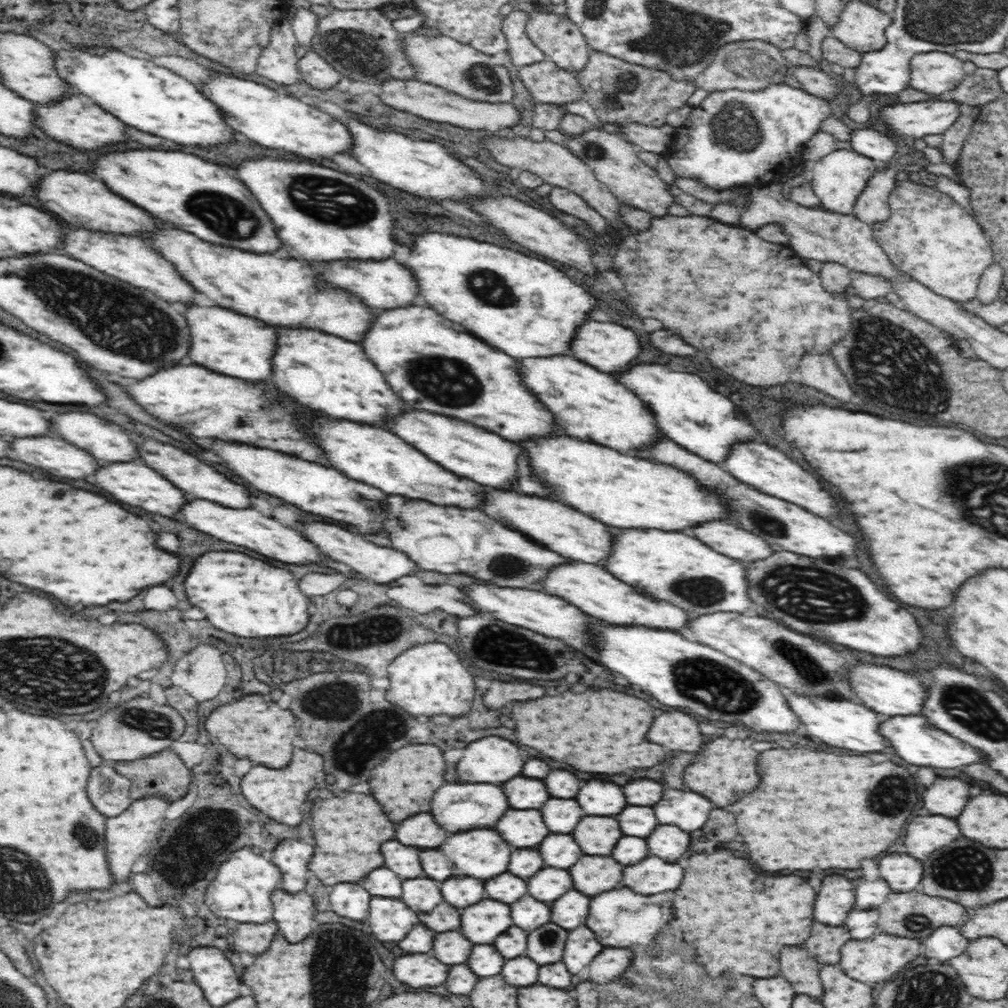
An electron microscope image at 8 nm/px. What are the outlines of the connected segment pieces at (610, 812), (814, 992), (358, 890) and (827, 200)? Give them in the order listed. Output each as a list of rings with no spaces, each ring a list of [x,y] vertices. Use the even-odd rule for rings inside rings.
[[[600,780],[586,782],[576,798],[588,816],[616,816],[628,806],[620,786]]]
[[[786,948],[782,950],[782,970],[780,974],[792,982],[797,995],[818,998],[824,994],[823,984],[820,982],[819,969],[814,958],[808,958],[808,954],[800,948]]]
[[[342,882],[333,885],[329,901],[331,909],[350,920],[366,920],[369,916],[371,894],[359,883]]]
[[[838,149],[809,164],[811,189],[826,211],[850,215],[854,202],[875,171],[874,161],[853,149]]]

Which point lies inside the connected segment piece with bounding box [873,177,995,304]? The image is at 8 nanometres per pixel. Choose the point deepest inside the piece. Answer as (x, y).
(925, 224)

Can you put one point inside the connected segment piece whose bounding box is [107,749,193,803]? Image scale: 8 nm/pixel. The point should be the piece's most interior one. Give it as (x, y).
(164, 773)

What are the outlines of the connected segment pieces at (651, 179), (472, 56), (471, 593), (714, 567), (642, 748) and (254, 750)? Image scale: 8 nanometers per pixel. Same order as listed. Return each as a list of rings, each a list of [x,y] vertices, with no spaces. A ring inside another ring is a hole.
[[[592,128],[580,136],[564,135],[564,144],[578,158],[581,158],[596,175],[596,178],[605,184],[610,192],[619,200],[620,204],[633,206],[643,210],[652,218],[664,218],[668,215],[668,208],[676,206],[678,200],[672,194],[672,185],[652,166],[638,158],[641,149],[626,142],[616,133],[608,133],[604,129]]]
[[[412,34],[404,40],[404,47],[416,67],[416,80],[482,102],[512,103],[516,96],[508,67],[494,64],[492,55],[476,50],[473,46],[462,44],[444,34],[440,38]]]
[[[468,584],[466,596],[478,604],[480,612],[492,614],[496,620],[505,622],[512,626],[520,626],[526,630],[534,630],[548,638],[560,638],[570,646],[586,646],[585,628],[592,620],[590,616],[578,610],[575,606],[568,604],[557,596],[550,596],[544,592],[530,590],[527,587],[504,587],[494,584]]]
[[[610,530],[610,554],[604,568],[624,584],[646,594],[694,612],[692,615],[719,612],[744,612],[748,608],[744,570],[733,558],[718,554],[696,538],[664,530]]]
[[[564,692],[534,702],[516,702],[512,718],[518,724],[518,740],[524,746],[584,772],[618,774],[618,766],[652,768],[666,758],[666,750],[646,738],[656,718],[654,708],[646,700],[624,692]]]
[[[260,697],[240,698],[238,702],[234,702],[234,706],[218,706],[206,718],[206,730],[220,740],[220,748],[226,746],[228,752],[232,752],[236,759],[248,758],[253,764],[274,770],[286,768],[292,760],[292,754],[290,754],[292,742],[290,740],[294,738],[294,728],[296,728],[296,720],[294,720],[294,715],[290,710],[280,710],[276,702],[264,702]]]

